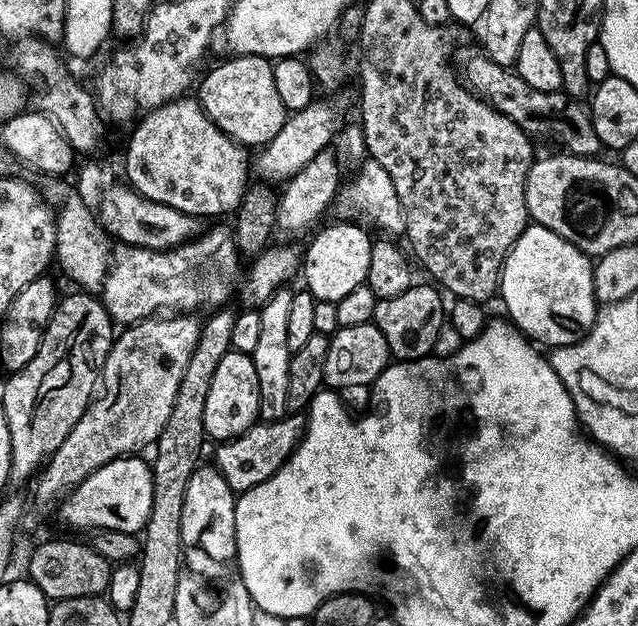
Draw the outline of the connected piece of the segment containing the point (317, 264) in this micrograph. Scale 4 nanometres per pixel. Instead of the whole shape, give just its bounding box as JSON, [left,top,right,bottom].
[303,222,373,302]

